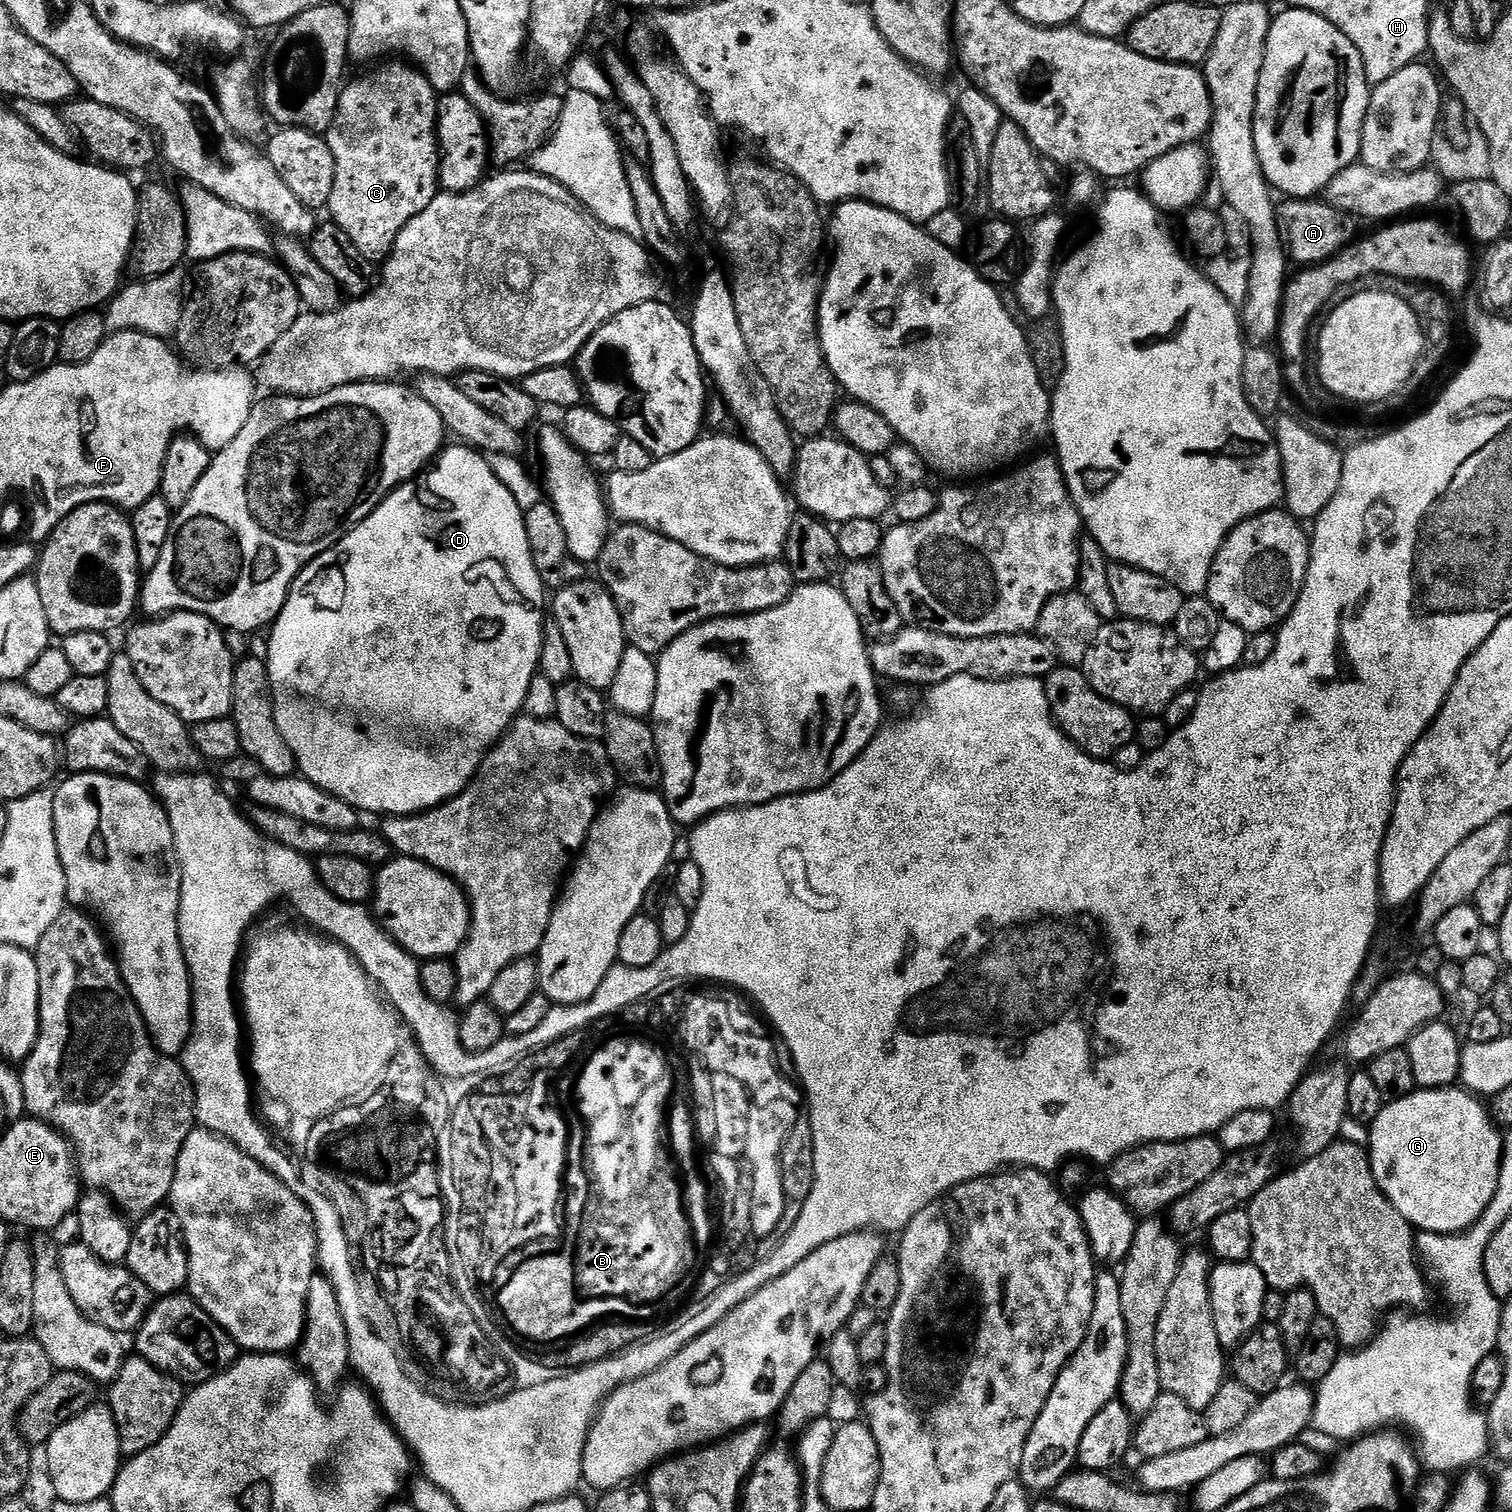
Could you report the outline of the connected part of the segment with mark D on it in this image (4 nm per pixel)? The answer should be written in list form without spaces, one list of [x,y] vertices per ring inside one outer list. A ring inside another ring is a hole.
[[[456,446],[460,448],[445,447],[434,463],[427,470],[415,476],[414,479],[406,481],[396,488],[387,498],[381,502],[370,515],[354,530],[347,532],[341,540],[330,550],[326,550],[318,558],[314,558],[296,576],[292,588],[288,591],[286,602],[278,614],[278,618],[270,625],[272,637],[268,640],[268,677],[272,683],[272,705],[276,711],[278,730],[290,746],[290,750],[296,759],[296,767],[307,780],[317,784],[322,790],[334,794],[350,806],[354,806],[357,812],[367,814],[373,812],[377,818],[386,816],[419,816],[422,812],[428,812],[436,808],[446,800],[452,800],[462,789],[476,777],[476,771],[484,761],[485,753],[495,745],[496,741],[511,728],[517,718],[523,713],[526,702],[526,690],[530,690],[530,682],[537,676],[540,666],[540,651],[544,645],[544,622],[546,619],[546,596],[544,600],[545,577],[534,566],[534,558],[530,554],[530,542],[526,538],[526,526],[524,525],[524,514],[514,495],[495,476],[488,465],[487,459],[477,449],[471,446]]]

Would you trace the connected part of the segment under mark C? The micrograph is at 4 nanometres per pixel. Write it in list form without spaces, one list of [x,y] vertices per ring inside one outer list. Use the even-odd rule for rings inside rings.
[[[408,62],[396,63],[400,64],[381,63],[379,66],[376,66],[381,66],[381,68],[376,68],[373,72],[368,72],[365,76],[358,77],[357,80],[349,79],[340,92],[338,110],[334,114],[334,122],[326,133],[330,154],[334,154],[334,166],[336,167],[334,194],[330,194],[327,211],[329,213],[332,212],[332,216],[330,216],[331,223],[342,226],[342,230],[346,230],[346,234],[350,234],[350,238],[354,241],[354,246],[358,246],[358,250],[362,250],[365,260],[369,262],[375,262],[375,260],[383,262],[391,256],[396,235],[406,226],[406,222],[410,222],[410,218],[422,214],[422,210],[426,210],[426,206],[430,206],[430,202],[438,195],[438,189],[440,188],[440,145],[436,139],[437,90],[425,78],[419,68]]]

